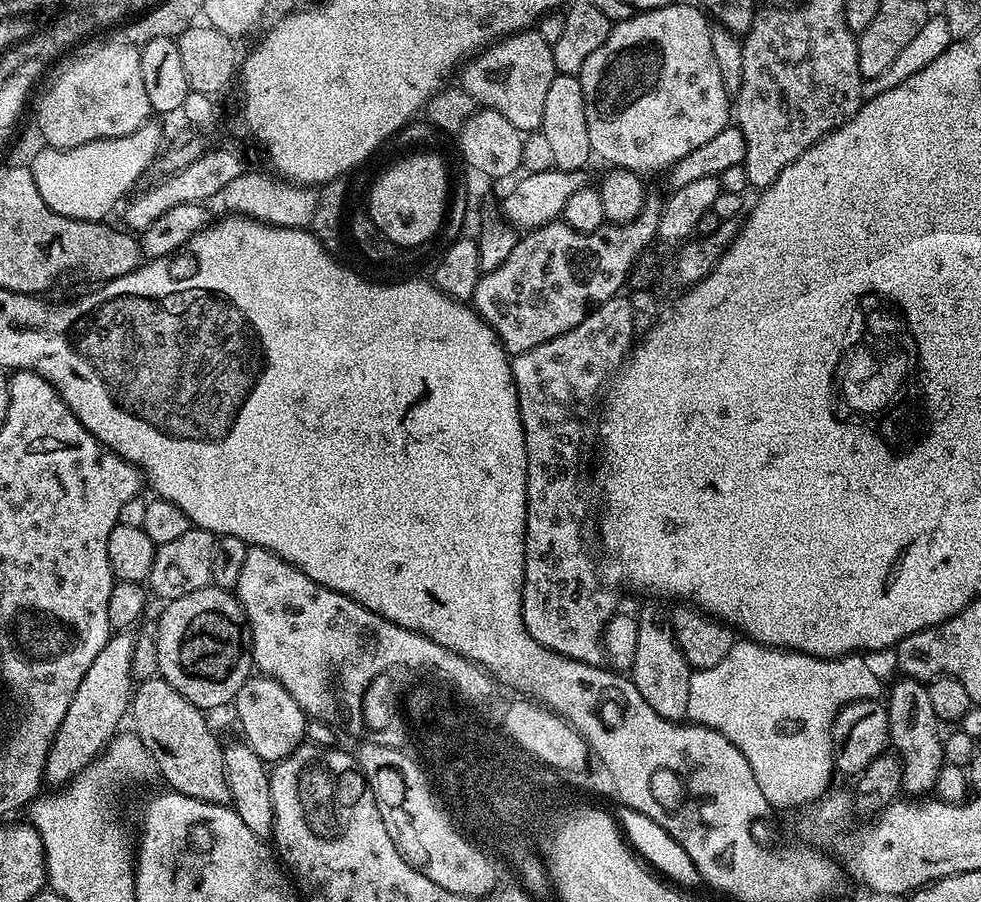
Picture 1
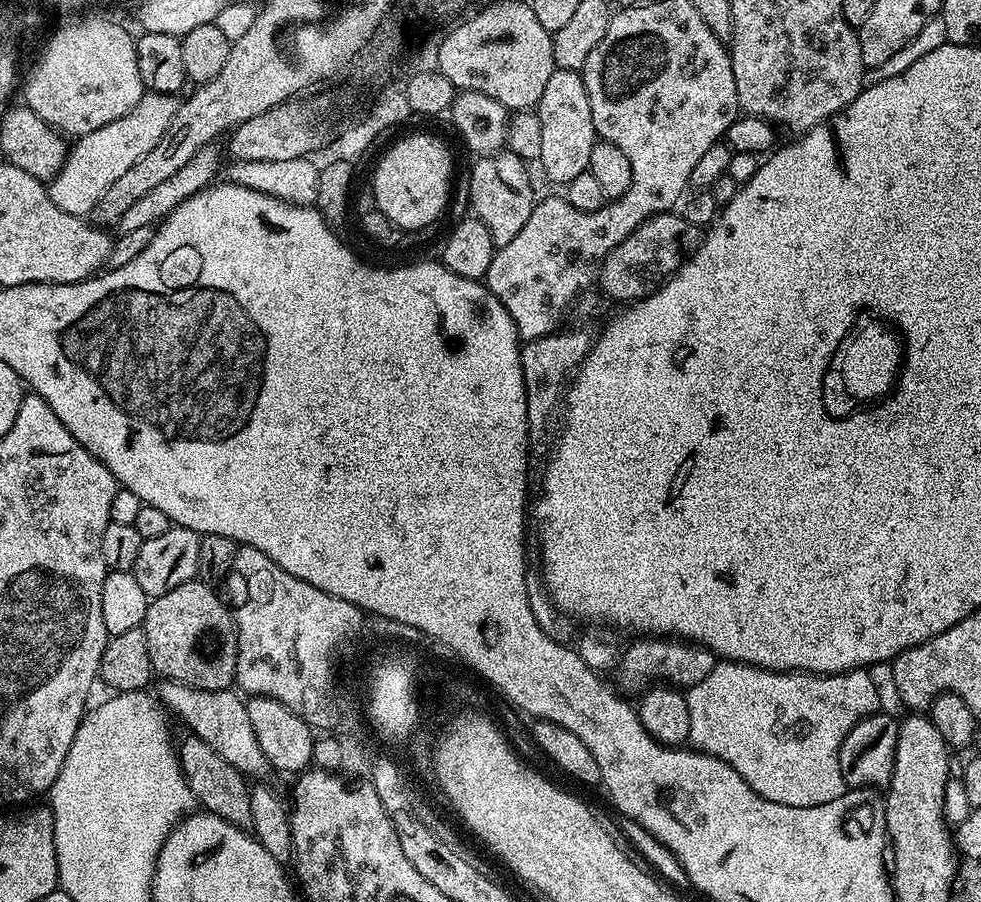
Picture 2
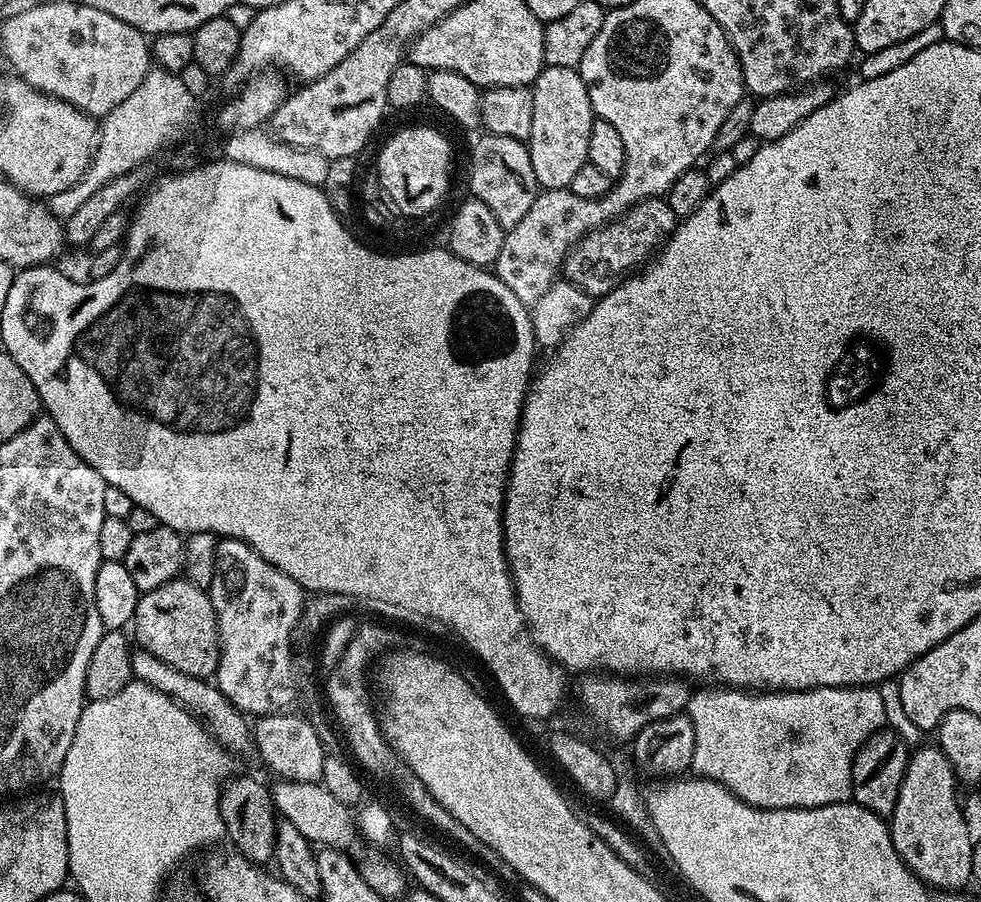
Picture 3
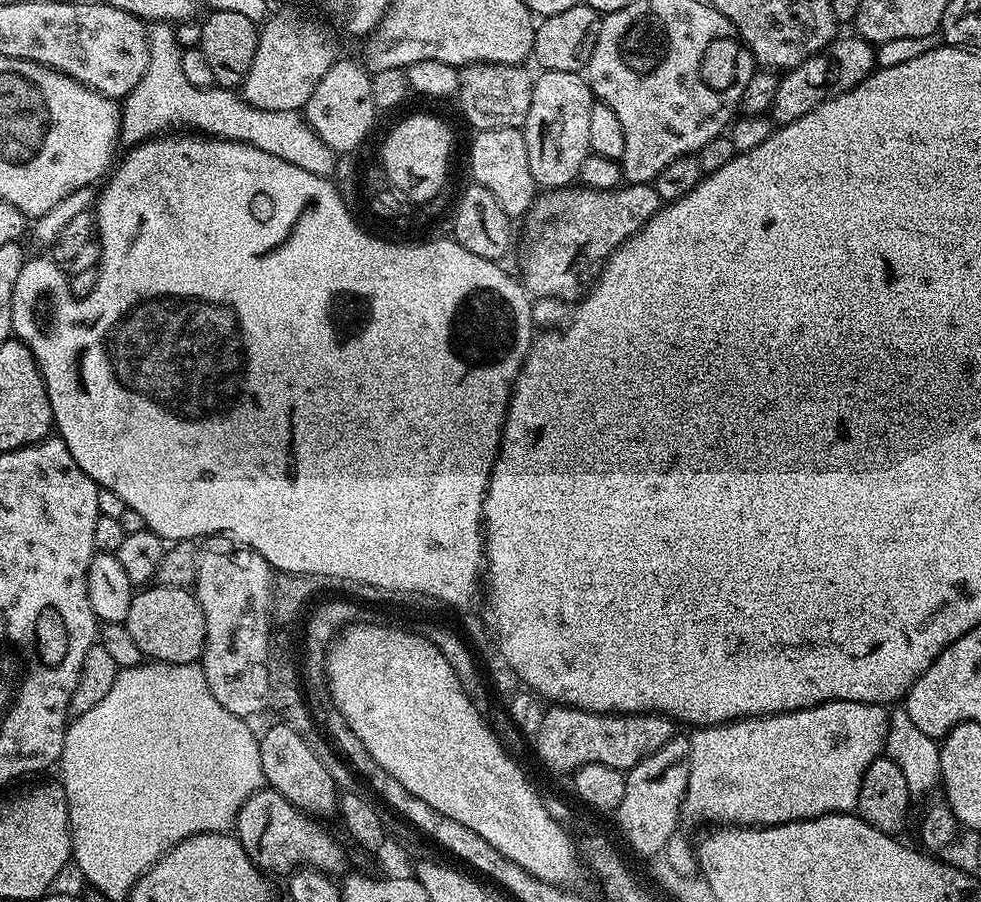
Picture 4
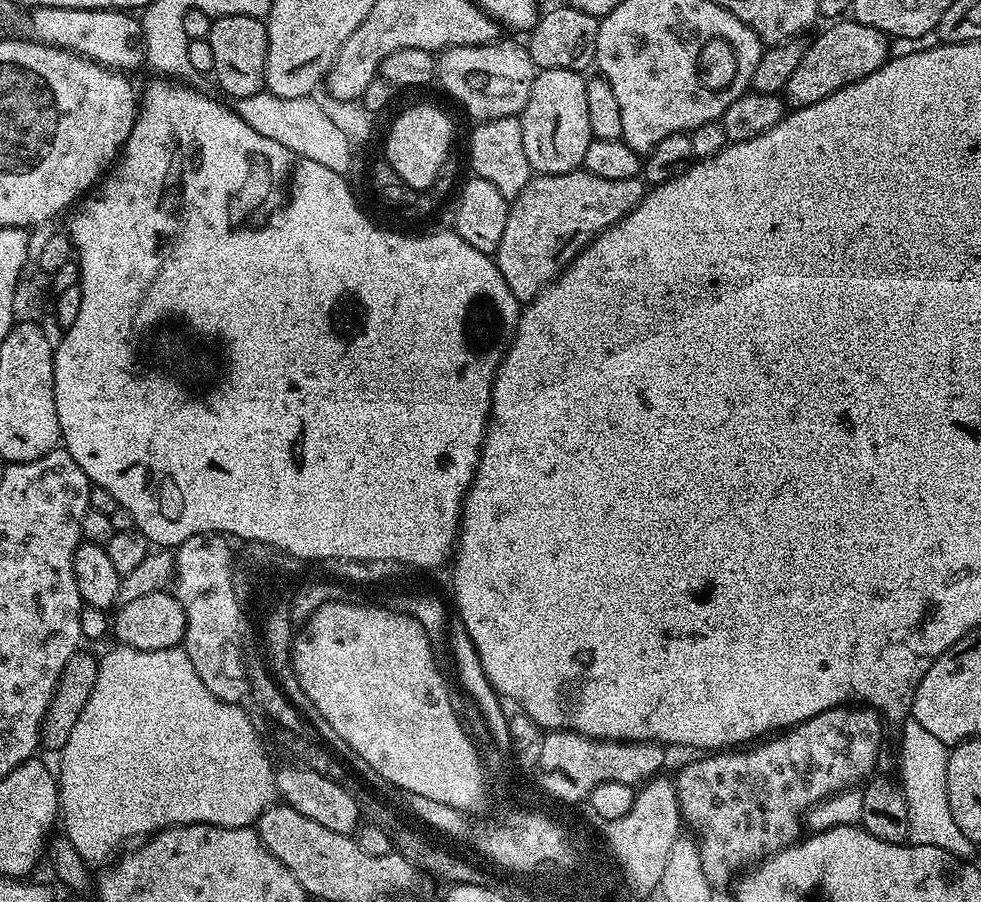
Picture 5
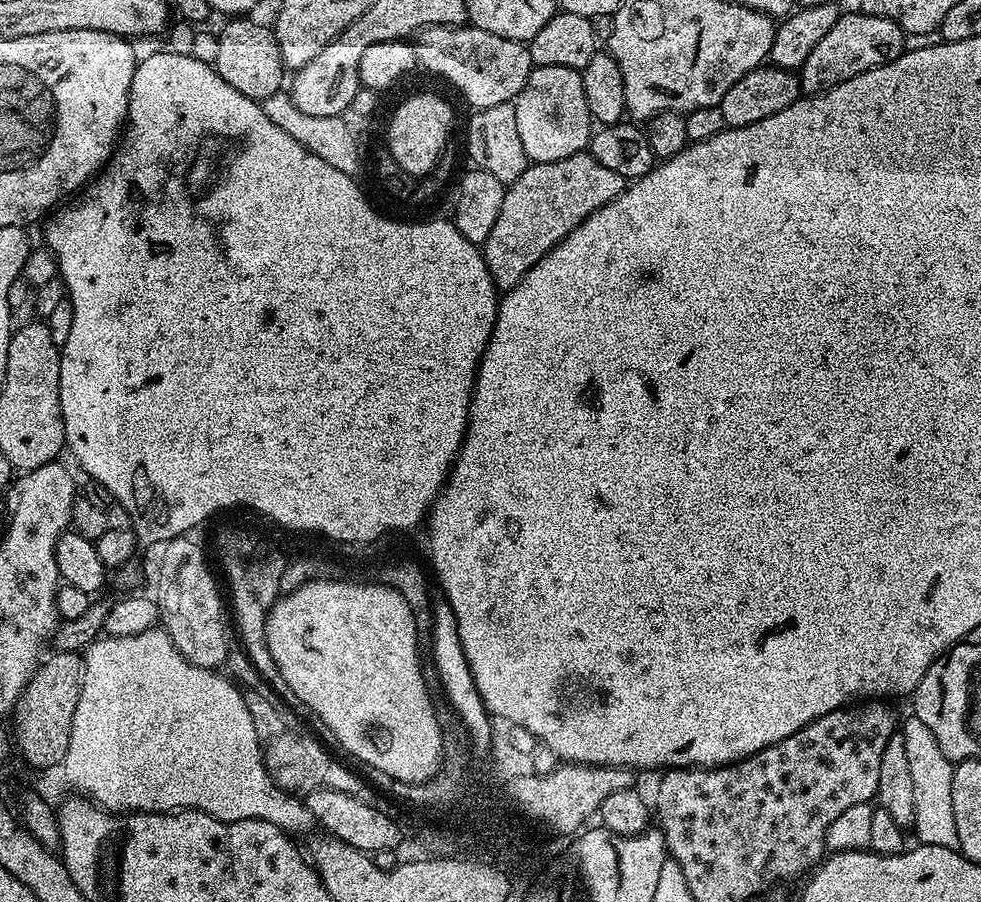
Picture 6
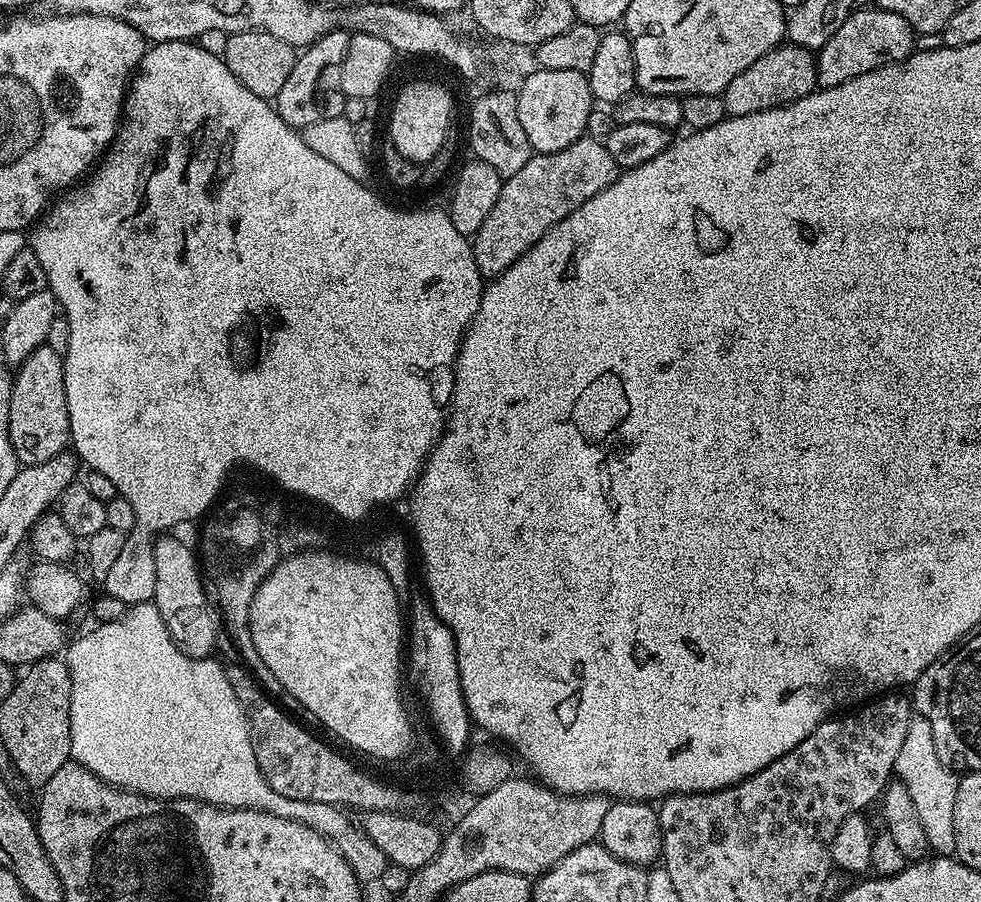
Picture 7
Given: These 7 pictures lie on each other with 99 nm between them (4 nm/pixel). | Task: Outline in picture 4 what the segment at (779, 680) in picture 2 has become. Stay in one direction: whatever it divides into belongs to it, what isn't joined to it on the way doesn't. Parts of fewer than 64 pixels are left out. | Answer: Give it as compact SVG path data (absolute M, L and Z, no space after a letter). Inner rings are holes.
M827 700L818 706L799 708L793 712L777 712L775 716L749 716L742 720L730 720L727 724L709 724L695 729L690 736L690 758L688 759L688 792L684 795L682 816L687 820L700 820L709 816L712 822L731 822L736 826L767 826L785 824L795 820L817 820L835 812L851 813L856 808L862 778L866 770L886 752L888 718L890 712L885 705L854 702L853 700Z

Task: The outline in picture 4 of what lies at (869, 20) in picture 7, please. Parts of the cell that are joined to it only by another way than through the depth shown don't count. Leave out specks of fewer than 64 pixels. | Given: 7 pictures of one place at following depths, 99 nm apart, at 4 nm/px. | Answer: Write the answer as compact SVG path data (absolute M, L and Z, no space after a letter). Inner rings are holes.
M841 35L832 41L823 52L806 58L798 66L787 69L780 76L778 94L774 94L774 102L770 109L770 116L777 125L789 124L802 114L810 114L814 106L842 94L846 90L854 90L858 82L862 82L876 68L876 48L860 36Z

